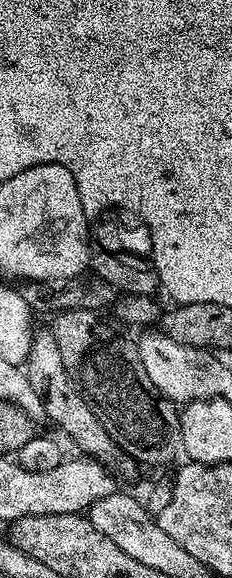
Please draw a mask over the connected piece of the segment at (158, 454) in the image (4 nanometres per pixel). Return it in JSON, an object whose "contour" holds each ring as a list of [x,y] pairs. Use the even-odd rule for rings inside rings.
{"contour":[[[85,309],[62,310],[54,316],[53,330],[61,361],[65,361],[69,377],[87,400],[91,412],[129,458],[151,467],[167,463],[181,447],[180,408],[149,381],[149,373],[145,373],[145,365],[139,360],[136,340],[119,331],[107,331],[112,320],[103,317],[98,311]]]}

